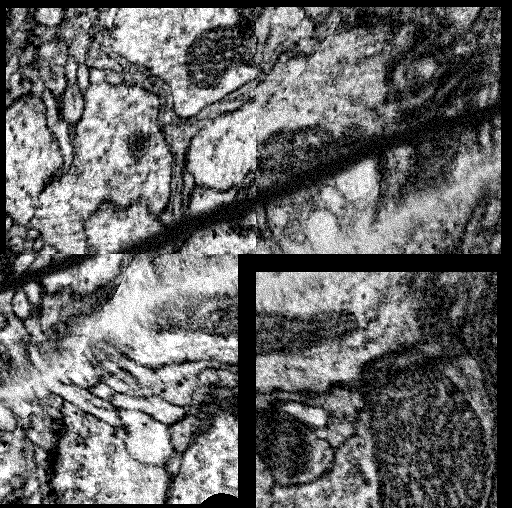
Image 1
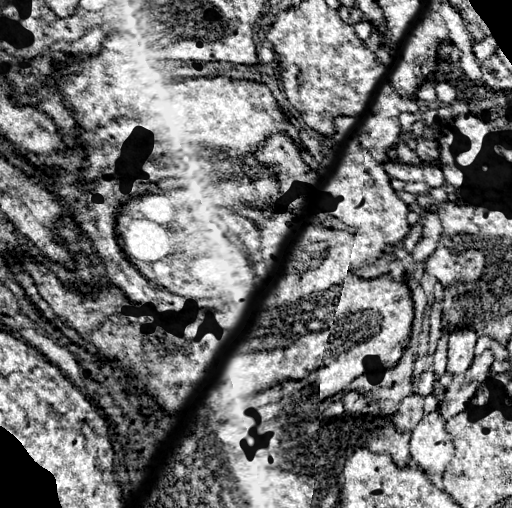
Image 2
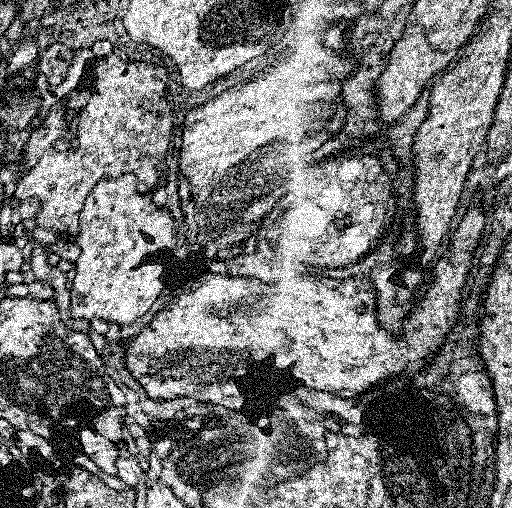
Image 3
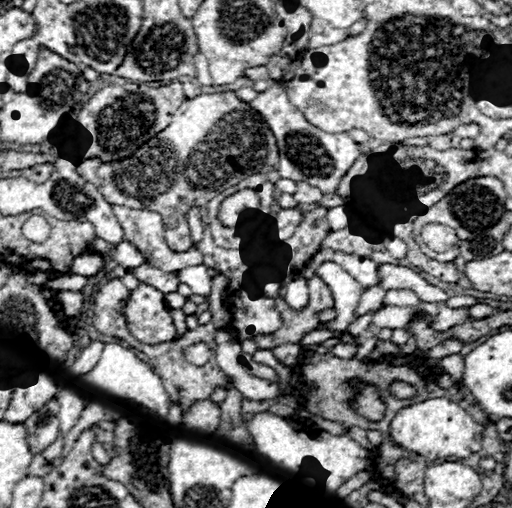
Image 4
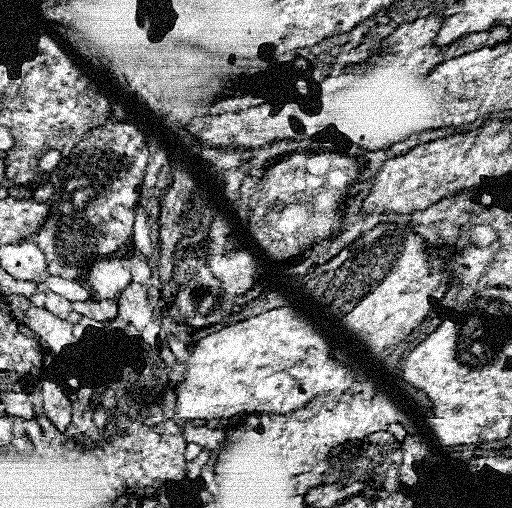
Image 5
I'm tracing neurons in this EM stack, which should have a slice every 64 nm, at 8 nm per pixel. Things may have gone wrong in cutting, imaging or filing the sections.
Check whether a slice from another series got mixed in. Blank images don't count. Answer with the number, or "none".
4

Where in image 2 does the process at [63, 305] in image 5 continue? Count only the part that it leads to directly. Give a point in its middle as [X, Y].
[454, 399]

